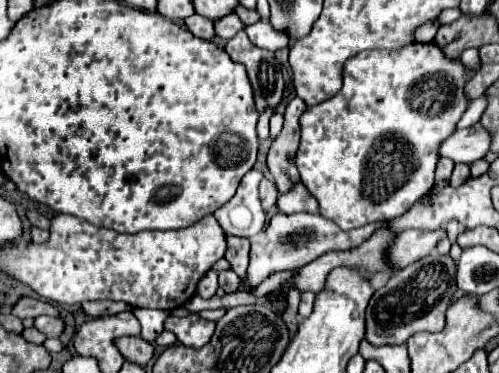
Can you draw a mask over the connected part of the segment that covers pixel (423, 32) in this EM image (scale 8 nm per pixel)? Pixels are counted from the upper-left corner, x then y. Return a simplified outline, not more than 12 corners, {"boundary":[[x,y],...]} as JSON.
{"boundary":[[438,19],[427,21],[415,31],[415,40],[432,41],[440,27]]}

